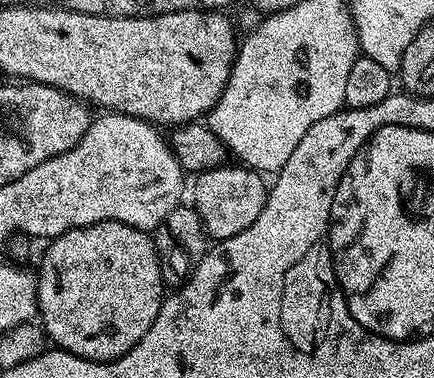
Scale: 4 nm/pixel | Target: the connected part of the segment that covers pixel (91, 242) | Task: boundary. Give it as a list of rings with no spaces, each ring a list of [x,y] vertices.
[[[106,220],[105,222],[97,222],[90,224],[84,228],[74,228],[65,234],[54,237],[50,241],[51,244],[47,248],[47,253],[43,256],[43,261],[37,267],[37,287],[39,290],[39,310],[38,315],[41,317],[41,327],[49,337],[50,343],[56,349],[72,352],[78,356],[84,356],[87,360],[117,360],[124,356],[126,352],[133,346],[137,346],[141,342],[141,338],[145,338],[145,334],[149,330],[149,326],[153,326],[153,322],[157,318],[157,314],[161,310],[165,299],[165,281],[163,278],[163,268],[159,264],[159,254],[157,244],[154,239],[150,240],[148,233],[141,228],[134,228],[128,224],[122,224],[116,220]]]

